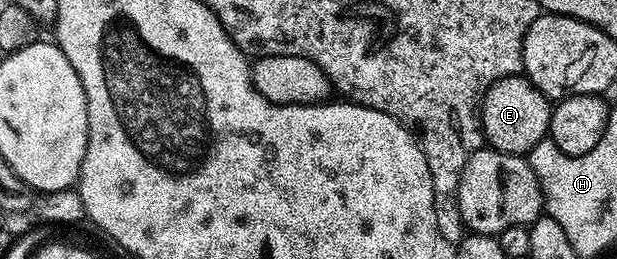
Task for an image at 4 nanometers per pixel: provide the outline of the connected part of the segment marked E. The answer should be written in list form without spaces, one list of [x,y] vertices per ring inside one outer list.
[[[509,75],[486,88],[480,99],[480,126],[485,142],[496,151],[525,156],[550,130],[551,100],[522,75]]]

